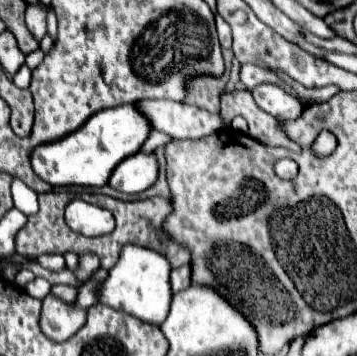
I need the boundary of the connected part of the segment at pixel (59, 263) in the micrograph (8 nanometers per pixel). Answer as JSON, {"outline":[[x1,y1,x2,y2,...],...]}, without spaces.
{"outline":[[49,254,49,256,39,256,37,262,43,266,43,268,49,268,49,270,63,270,65,268,65,260,61,254]]}

